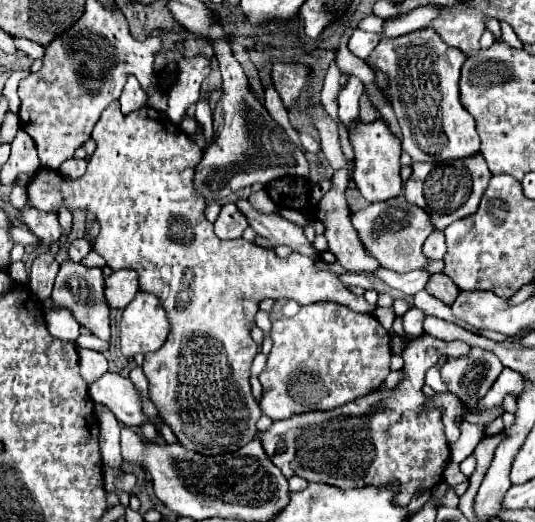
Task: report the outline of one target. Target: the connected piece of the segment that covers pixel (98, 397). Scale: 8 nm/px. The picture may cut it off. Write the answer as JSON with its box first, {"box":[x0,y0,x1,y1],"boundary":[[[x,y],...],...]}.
{"box":[89,372,178,444],"boundary":[[[105,372],[95,384],[89,386],[89,396],[95,402],[105,404],[119,422],[123,422],[129,428],[141,430],[145,424],[159,426],[161,436],[167,440],[168,444],[178,443],[171,428],[159,418],[159,424],[155,424],[145,412],[143,412],[143,402],[141,402],[141,392],[131,384],[129,378],[119,374]]]}

